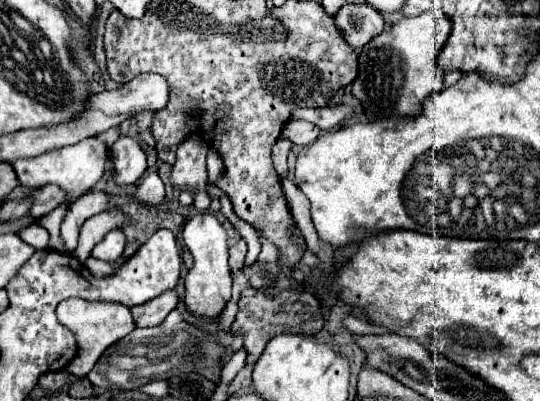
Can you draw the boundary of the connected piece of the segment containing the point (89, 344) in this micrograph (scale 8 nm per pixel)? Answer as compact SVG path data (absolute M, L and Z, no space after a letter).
M72 297L61 301L55 313L57 313L59 323L75 335L77 345L79 345L79 357L75 357L75 361L71 361L71 365L67 367L67 371L73 373L75 377L85 377L107 347L111 347L113 343L117 343L119 339L123 339L135 329L131 311L123 305L115 305L112 302L87 301Z

